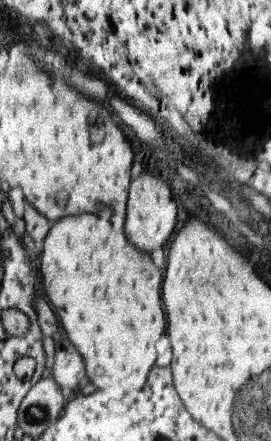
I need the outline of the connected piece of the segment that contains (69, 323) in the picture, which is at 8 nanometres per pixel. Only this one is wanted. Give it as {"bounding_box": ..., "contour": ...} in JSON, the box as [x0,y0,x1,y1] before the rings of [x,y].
{"bounding_box":[39,213,165,393],"contour":[[[82,213],[77,215],[67,215],[63,219],[59,219],[51,231],[47,233],[47,241],[44,241],[44,245],[40,249],[39,263],[41,267],[41,275],[43,275],[43,287],[46,289],[48,297],[51,297],[49,305],[53,309],[53,313],[59,317],[60,329],[65,331],[69,343],[79,351],[79,353],[85,359],[86,375],[89,376],[90,383],[95,385],[96,389],[113,389],[113,393],[121,391],[121,393],[129,393],[129,391],[139,391],[143,385],[146,385],[147,375],[149,375],[149,369],[153,367],[155,363],[155,357],[157,357],[157,351],[155,351],[155,343],[157,339],[165,333],[165,313],[163,313],[163,303],[161,303],[161,281],[163,281],[163,275],[161,275],[161,269],[153,263],[153,259],[147,255],[147,253],[141,253],[139,249],[135,249],[127,237],[125,237],[124,231],[125,223],[123,227],[119,227],[119,223],[109,223],[108,219],[103,219],[101,216],[92,213]]]}

